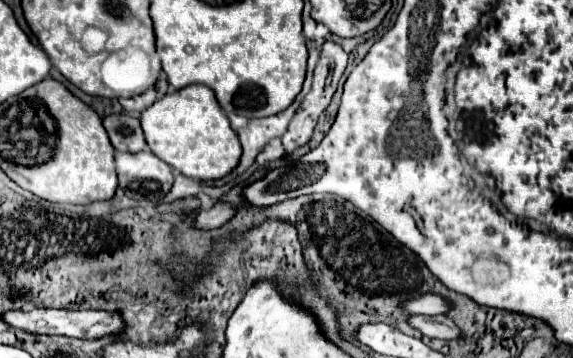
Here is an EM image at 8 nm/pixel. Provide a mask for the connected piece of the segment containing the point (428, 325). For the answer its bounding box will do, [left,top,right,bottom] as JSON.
[408,316,460,340]

